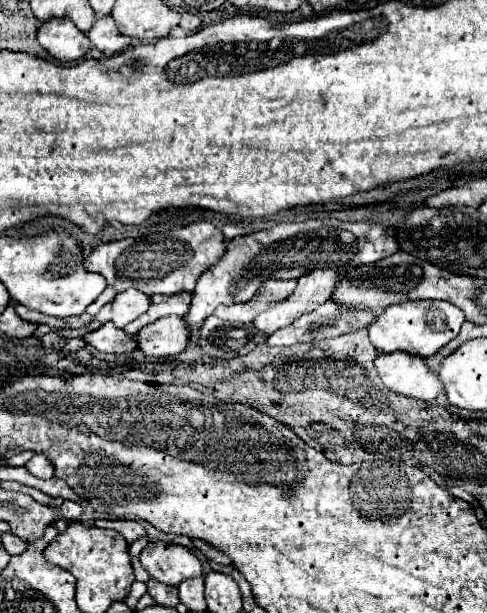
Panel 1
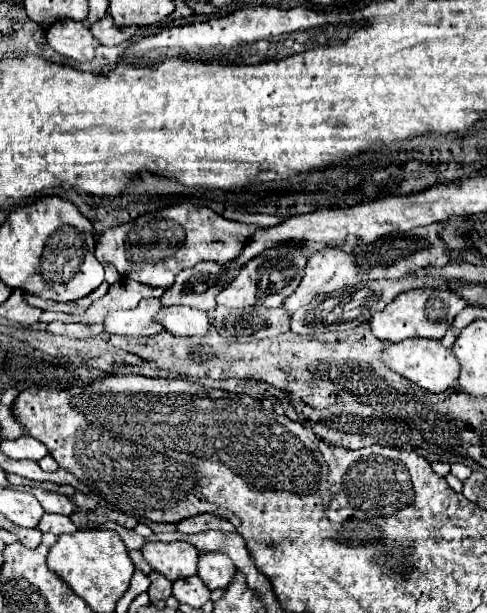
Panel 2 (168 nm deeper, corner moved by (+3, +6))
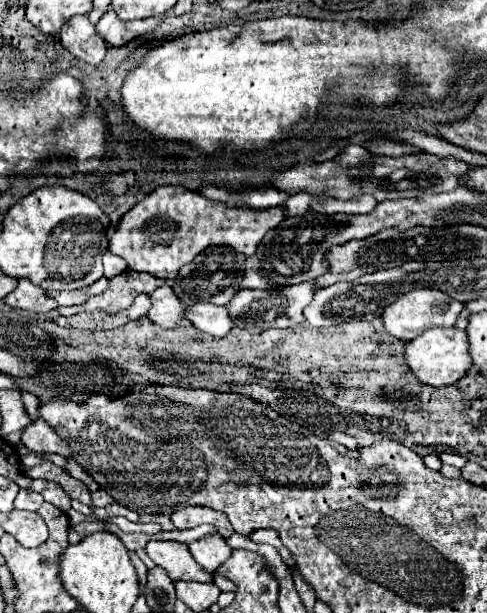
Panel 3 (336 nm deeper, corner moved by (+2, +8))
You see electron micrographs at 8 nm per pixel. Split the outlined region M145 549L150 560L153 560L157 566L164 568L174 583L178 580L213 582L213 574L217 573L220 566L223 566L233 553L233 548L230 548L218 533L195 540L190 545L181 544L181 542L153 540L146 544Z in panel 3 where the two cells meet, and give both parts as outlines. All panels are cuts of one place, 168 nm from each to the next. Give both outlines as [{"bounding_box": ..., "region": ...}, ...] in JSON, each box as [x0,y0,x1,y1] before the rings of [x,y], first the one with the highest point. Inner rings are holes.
[{"bounding_box":[188,533,233,575],"region":[[[218,533],[191,542],[188,549],[201,569],[206,570],[210,575],[216,574],[233,553],[233,548],[230,548]]]},{"bounding_box":[146,540,213,582],"region":[[[153,540],[146,544],[146,552],[154,564],[164,568],[174,581],[213,582],[213,575],[201,569],[194,560],[187,544]]]}]

